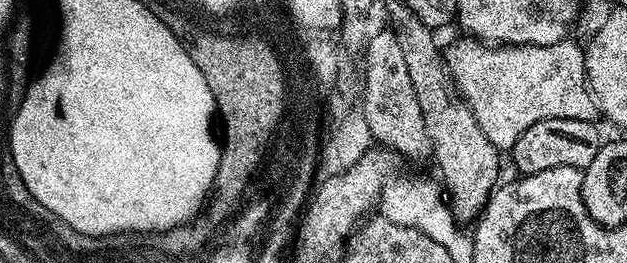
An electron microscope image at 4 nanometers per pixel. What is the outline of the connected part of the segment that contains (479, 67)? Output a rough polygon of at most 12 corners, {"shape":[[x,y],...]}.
{"shape":[[457,40],[447,67],[499,150],[588,120],[586,49]]}

